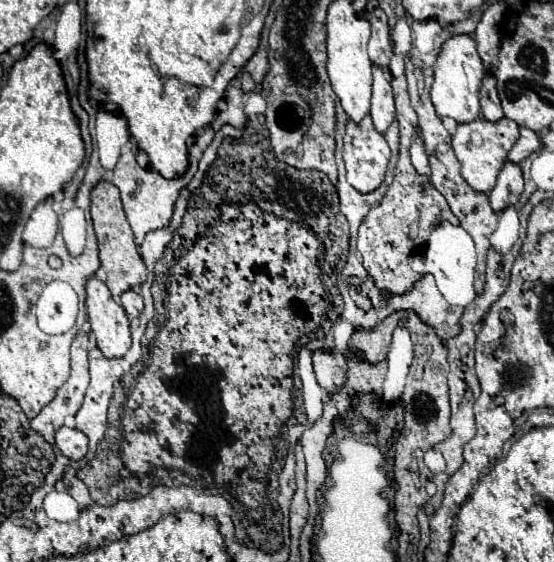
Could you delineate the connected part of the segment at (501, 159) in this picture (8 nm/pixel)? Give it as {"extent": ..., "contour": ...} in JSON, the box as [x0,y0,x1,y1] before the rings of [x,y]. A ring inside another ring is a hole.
{"extent":[453,116,519,194],"contour":[[[479,116],[479,122],[471,122],[471,126],[457,126],[457,134],[453,136],[455,156],[461,164],[463,180],[477,194],[489,194],[495,188],[497,174],[501,172],[507,160],[507,152],[515,144],[515,138],[519,138],[519,126],[515,126],[515,122],[511,122],[509,118],[499,120],[499,126],[491,126],[491,122]]]}

